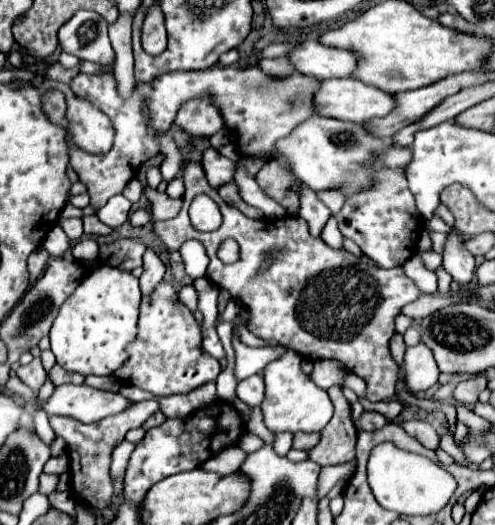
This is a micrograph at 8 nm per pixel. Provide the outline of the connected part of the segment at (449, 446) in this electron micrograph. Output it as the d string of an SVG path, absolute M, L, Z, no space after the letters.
M446 431L446 433L440 437L440 449L444 449L448 455L452 455L452 457L454 457L454 461L456 461L458 465L468 465L468 459L464 457L462 449L454 443L454 439L452 439L450 431Z

